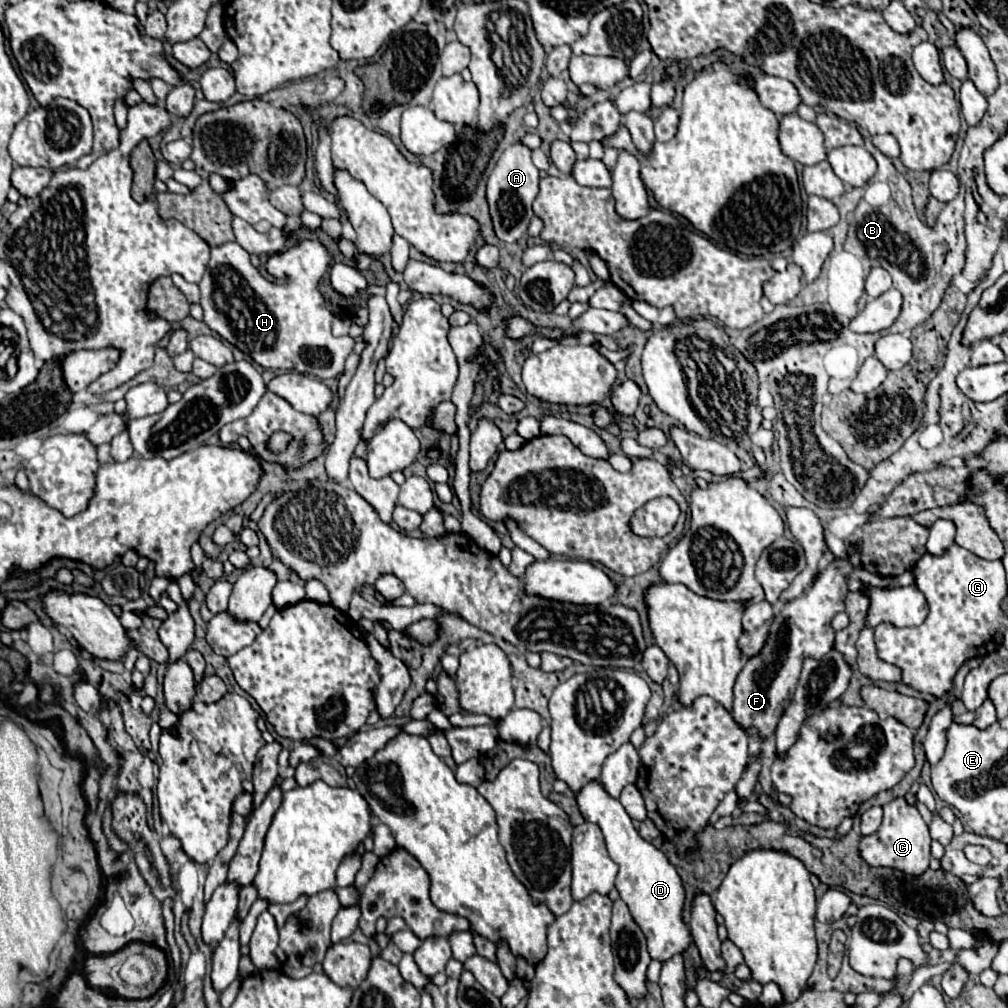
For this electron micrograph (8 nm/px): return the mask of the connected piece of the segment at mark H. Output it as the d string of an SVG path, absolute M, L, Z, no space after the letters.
M226 242L212 248L210 264L198 286L208 328L226 336L230 344L262 368L296 370L322 380L342 374L354 340L350 336L332 336L332 312L326 308L326 300L316 284L270 282L252 266L250 254L238 242Z

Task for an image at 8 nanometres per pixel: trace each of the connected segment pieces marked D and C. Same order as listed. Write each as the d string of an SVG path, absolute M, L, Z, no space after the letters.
M590 782L588 786L584 786L576 796L576 802L582 816L588 822L598 824L604 834L608 854L618 864L616 888L620 892L620 898L630 908L634 922L644 932L650 956L658 962L668 962L674 954L684 954L692 944L692 934L682 920L686 892L676 868L658 848L654 848L638 834L638 830L632 824L632 818L626 814L622 804L614 800L600 786L600 782Z
M896 798L884 804L884 820L880 828L870 836L860 838L858 850L868 866L884 866L900 870L906 876L918 876L924 874L930 866L930 842L930 832L920 812L904 798Z

